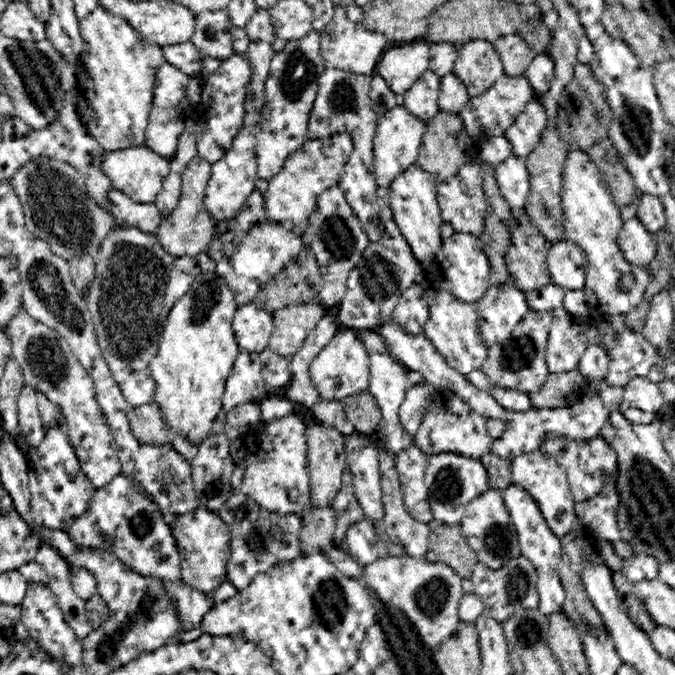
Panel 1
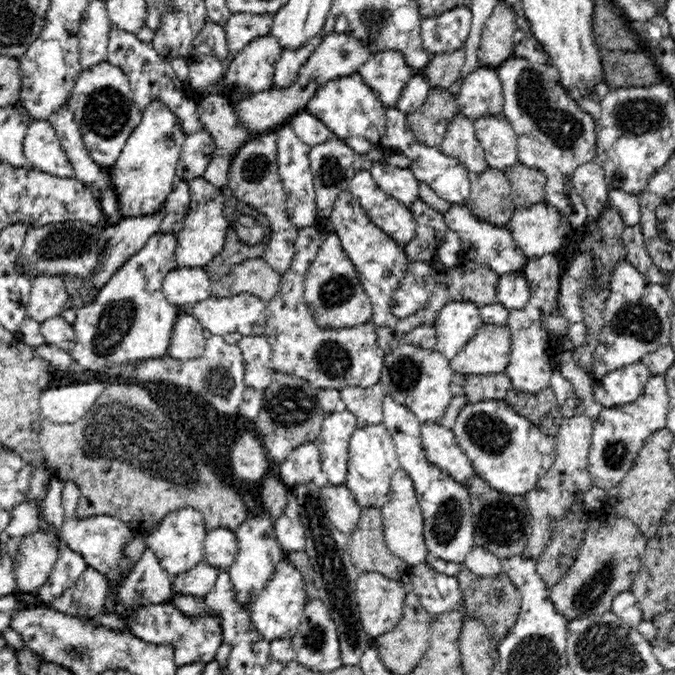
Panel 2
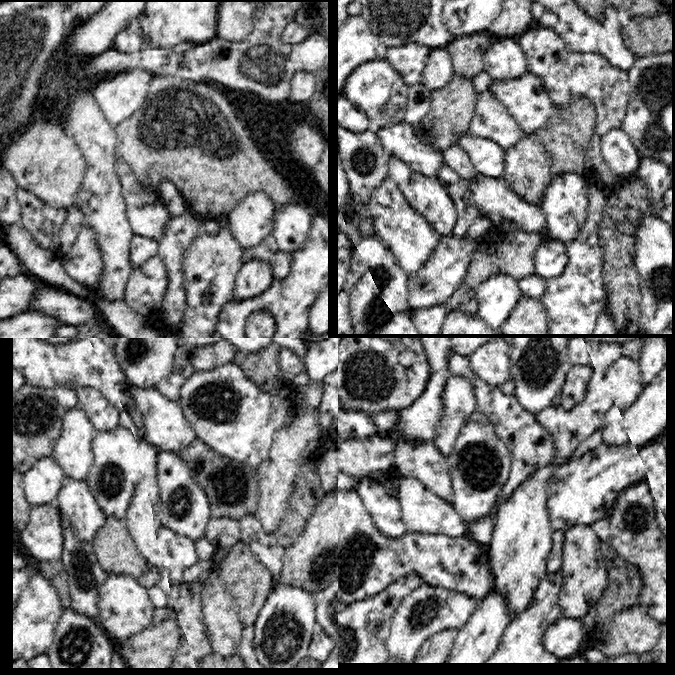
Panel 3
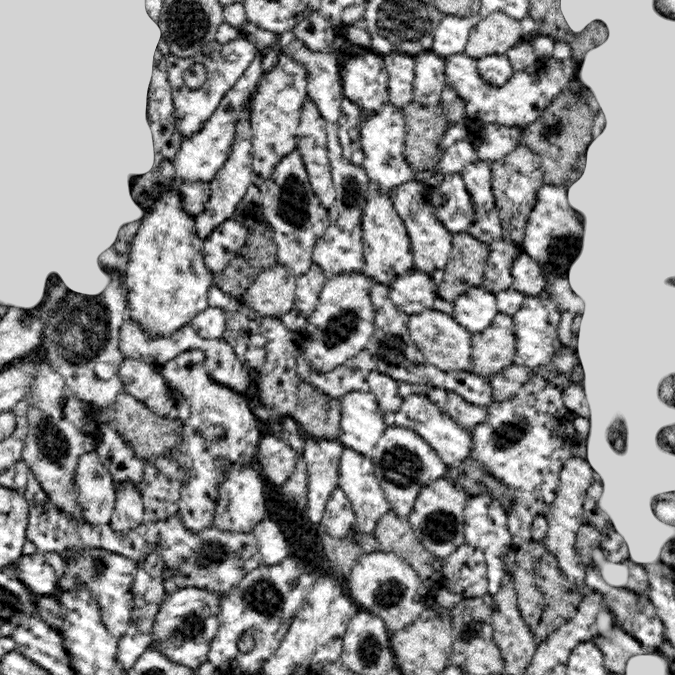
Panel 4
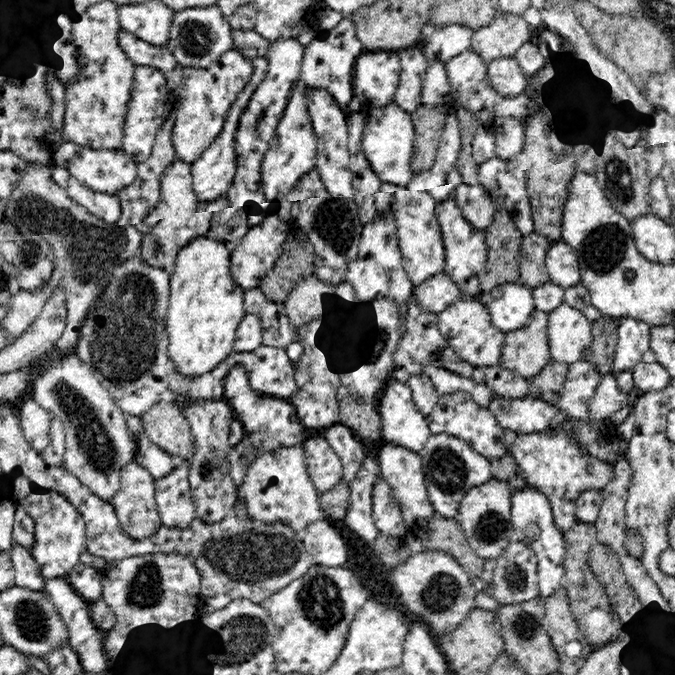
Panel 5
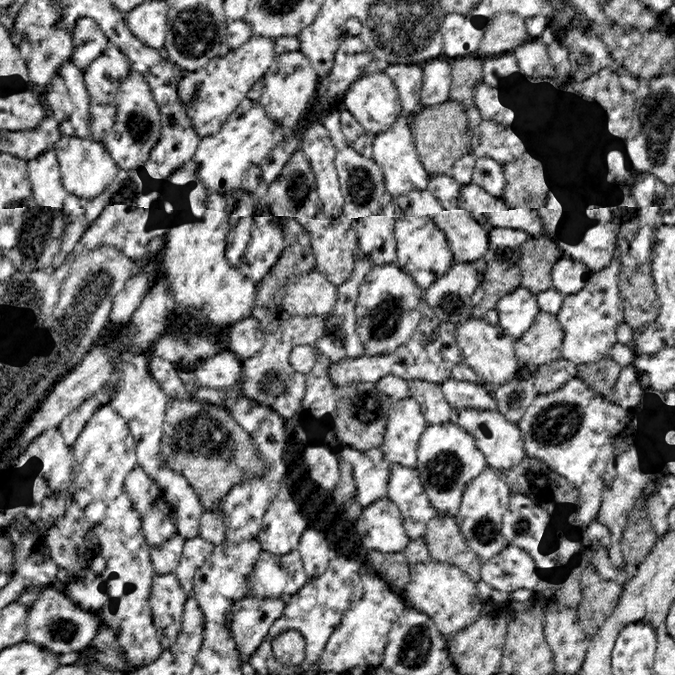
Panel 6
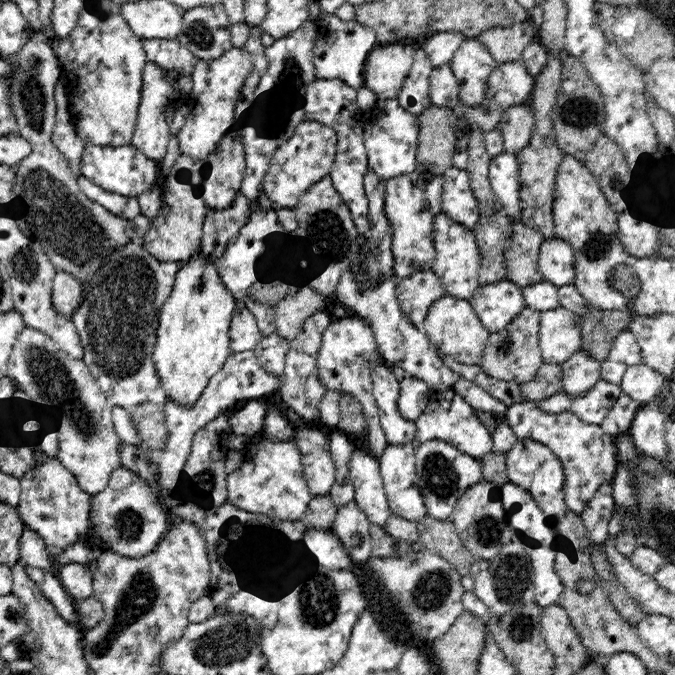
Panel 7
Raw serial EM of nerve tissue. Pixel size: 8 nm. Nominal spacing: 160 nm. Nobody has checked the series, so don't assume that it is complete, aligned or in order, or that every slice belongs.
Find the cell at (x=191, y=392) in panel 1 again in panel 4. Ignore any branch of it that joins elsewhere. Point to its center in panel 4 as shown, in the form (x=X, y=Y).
(x=167, y=283)

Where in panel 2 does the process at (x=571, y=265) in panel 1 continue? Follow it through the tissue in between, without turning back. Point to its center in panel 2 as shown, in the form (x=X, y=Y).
(x=512, y=289)

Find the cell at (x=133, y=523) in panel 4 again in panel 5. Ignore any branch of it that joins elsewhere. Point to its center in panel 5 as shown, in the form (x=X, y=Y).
(x=174, y=497)

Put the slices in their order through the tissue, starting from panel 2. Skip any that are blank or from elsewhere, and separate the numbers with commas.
2, 3, 6, 4, 5, 7, 1

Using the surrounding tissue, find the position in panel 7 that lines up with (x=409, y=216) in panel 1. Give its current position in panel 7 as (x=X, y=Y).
(x=401, y=211)

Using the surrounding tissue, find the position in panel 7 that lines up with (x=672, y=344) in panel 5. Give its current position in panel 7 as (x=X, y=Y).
(x=663, y=345)

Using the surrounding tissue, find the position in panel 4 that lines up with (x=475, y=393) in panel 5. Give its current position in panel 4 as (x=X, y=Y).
(x=434, y=392)

